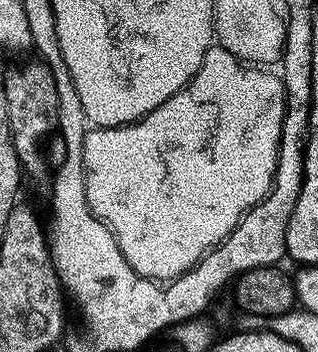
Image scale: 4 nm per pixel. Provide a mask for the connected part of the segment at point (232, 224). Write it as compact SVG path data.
M214 52L209 56L209 62L205 65L202 73L196 73L195 78L188 81L184 86L178 87L175 98L171 98L171 102L164 102L163 106L159 106L159 110L155 110L151 114L147 114L147 118L143 118L137 124L133 124L133 130L119 128L119 146L85 146L85 177L87 178L87 202L91 202L91 210L95 214L95 218L99 218L102 224L109 228L109 235L112 243L116 244L118 250L123 254L123 258L127 258L133 262L134 267L139 270L149 270L145 268L177 268L176 270L188 270L194 267L206 255L213 251L225 241L230 234L239 226L239 222L243 222L243 218L251 211L255 210L265 201L271 193L273 193L273 185L277 183L277 167L281 161L281 139L283 138L283 122L285 121L285 81L276 71L270 75L266 75L263 71L257 69L239 69L233 60L229 59L224 53Z

